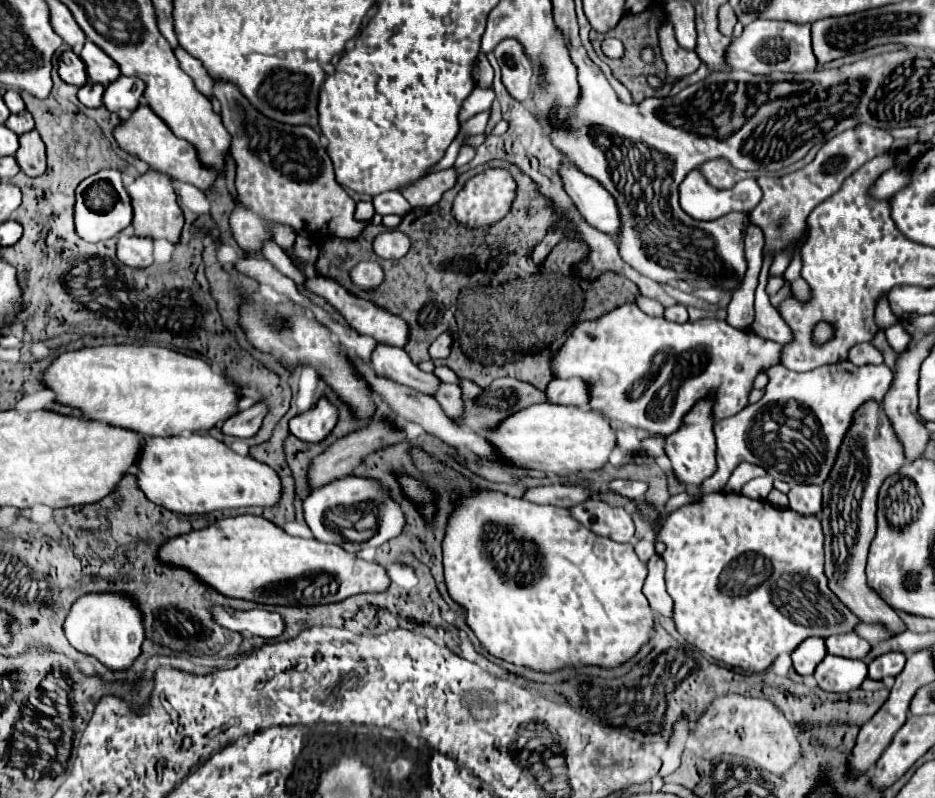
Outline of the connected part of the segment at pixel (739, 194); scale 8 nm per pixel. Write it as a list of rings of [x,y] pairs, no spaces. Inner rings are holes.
[[[693,169],[681,183],[679,187],[679,203],[681,203],[681,209],[687,211],[691,217],[695,219],[701,219],[701,221],[711,221],[711,219],[717,219],[717,217],[723,217],[731,211],[743,211],[743,213],[749,213],[761,199],[761,189],[759,185],[755,185],[755,179],[746,178],[741,180],[729,190],[715,189],[707,183],[707,179],[701,175],[699,169]]]

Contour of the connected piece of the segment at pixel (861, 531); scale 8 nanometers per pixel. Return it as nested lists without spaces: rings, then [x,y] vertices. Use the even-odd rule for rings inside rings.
[[[863,405],[863,409],[855,413],[855,421],[839,449],[835,467],[823,485],[821,511],[821,525],[825,533],[825,575],[829,579],[829,589],[843,605],[849,607],[851,613],[857,615],[861,623],[881,623],[893,635],[907,631],[907,625],[867,587],[865,565],[869,545],[875,537],[879,487],[887,477],[897,473],[903,463],[903,449],[899,449],[899,441],[895,441],[889,417],[879,405]]]

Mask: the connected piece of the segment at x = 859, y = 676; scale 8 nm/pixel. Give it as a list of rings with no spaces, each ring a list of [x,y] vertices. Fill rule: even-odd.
[[[827,655],[815,669],[815,681],[823,691],[853,691],[867,677],[863,661]]]

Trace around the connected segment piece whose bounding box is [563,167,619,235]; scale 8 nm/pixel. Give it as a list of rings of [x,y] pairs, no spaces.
[[[563,167],[563,181],[569,197],[589,225],[603,229],[603,233],[619,233],[619,211],[615,209],[615,201],[597,181],[591,181],[591,177],[579,173],[575,167]]]

